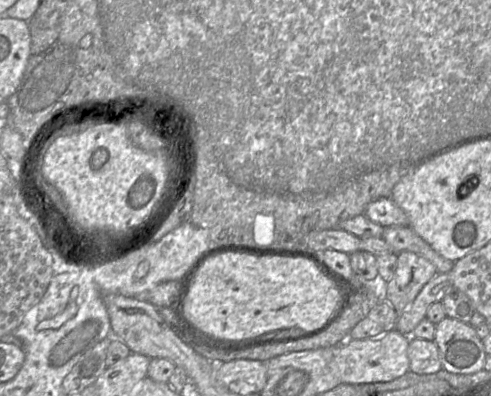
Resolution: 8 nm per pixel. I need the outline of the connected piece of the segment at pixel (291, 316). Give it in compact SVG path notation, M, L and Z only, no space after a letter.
M224 252L207 259L198 270L183 311L191 323L209 335L244 340L293 327L305 331L324 328L339 319L347 296L341 279L322 259Z

